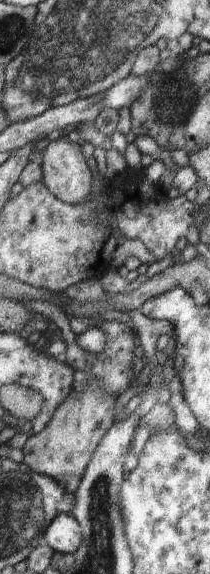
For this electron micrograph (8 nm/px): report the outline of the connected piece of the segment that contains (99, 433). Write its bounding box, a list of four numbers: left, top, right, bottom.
[22,384,115,494]

